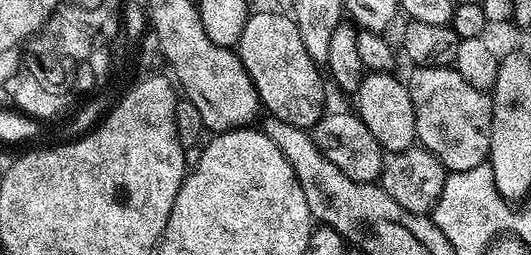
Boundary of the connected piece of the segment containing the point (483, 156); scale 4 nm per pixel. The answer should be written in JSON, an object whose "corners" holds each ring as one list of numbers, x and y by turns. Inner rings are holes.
{"corners":[[417,68,406,76,410,102,414,102,414,126,419,147,426,149,430,154,442,162,448,172,474,170,474,166,485,163,490,150,490,126,492,125,492,97,482,90,474,90,462,74,450,68]]}

